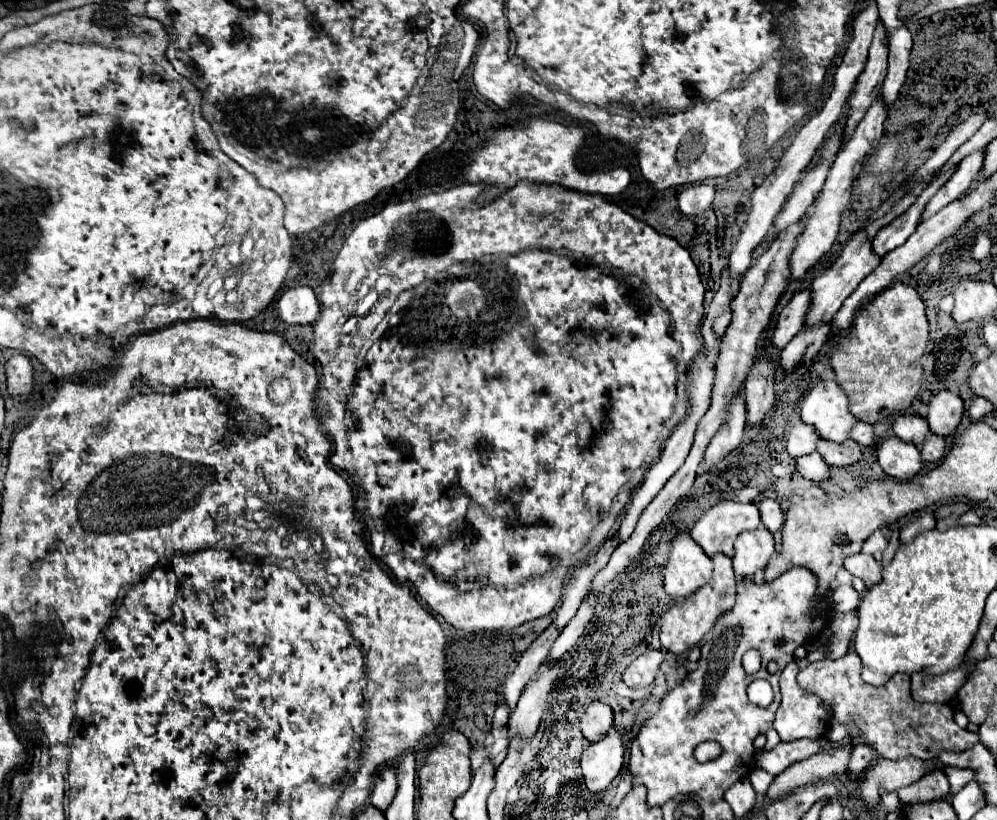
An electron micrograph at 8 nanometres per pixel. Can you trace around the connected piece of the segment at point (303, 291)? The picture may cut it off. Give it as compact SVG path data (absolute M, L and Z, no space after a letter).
M306 285L286 289L278 299L278 317L288 325L312 325L318 313L318 299Z

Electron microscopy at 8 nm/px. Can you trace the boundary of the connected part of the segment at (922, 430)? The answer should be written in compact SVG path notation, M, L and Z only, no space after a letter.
M896 415L894 435L918 447L930 435L930 429L928 429L928 423L920 415Z

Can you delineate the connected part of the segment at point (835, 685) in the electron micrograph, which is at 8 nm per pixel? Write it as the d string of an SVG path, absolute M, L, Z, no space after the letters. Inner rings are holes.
M854 651L846 653L844 657L830 661L816 661L800 669L798 681L802 689L816 693L828 713L836 721L844 721L848 727L848 735L854 743L866 741L880 757L886 759L904 759L904 757L918 757L918 759L934 759L942 751L966 751L974 747L980 737L978 733L970 733L954 723L952 709L948 705L936 703L916 703L910 699L910 675L898 673L886 685L874 687L860 679L860 657ZM852 715L862 715L866 721L866 731L860 733L856 727L850 725Z

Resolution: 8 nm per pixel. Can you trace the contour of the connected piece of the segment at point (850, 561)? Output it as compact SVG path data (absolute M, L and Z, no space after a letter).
M858 553L858 555L852 555L844 561L844 567L854 575L854 577L860 577L866 587L872 587L876 583L882 581L882 575L880 575L880 565L876 563L876 559L872 555L866 555L866 553Z

